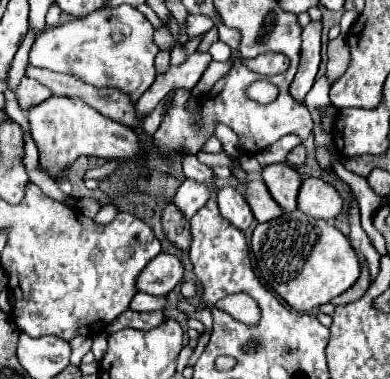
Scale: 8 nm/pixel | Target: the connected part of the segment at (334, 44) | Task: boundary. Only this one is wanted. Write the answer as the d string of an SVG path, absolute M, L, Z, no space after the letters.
M338 36L336 40L332 40L328 44L328 72L326 72L326 76L332 82L336 82L346 72L348 64L350 64L350 50L348 50L344 38Z

